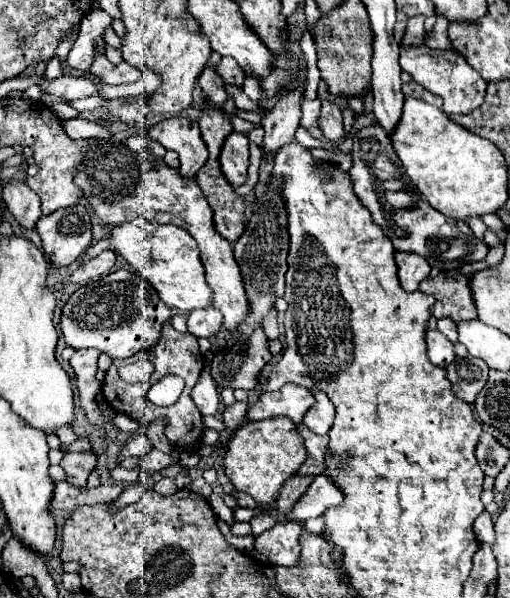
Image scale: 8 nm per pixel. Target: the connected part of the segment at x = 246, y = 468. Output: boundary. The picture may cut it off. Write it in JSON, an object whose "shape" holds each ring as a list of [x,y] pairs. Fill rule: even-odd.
{"shape":[[[272,417],[246,423],[234,431],[224,457],[224,473],[236,491],[248,493],[258,505],[266,505],[276,501],[282,483],[298,471],[304,457],[306,449],[302,437],[296,433],[296,425],[286,417]]]}

